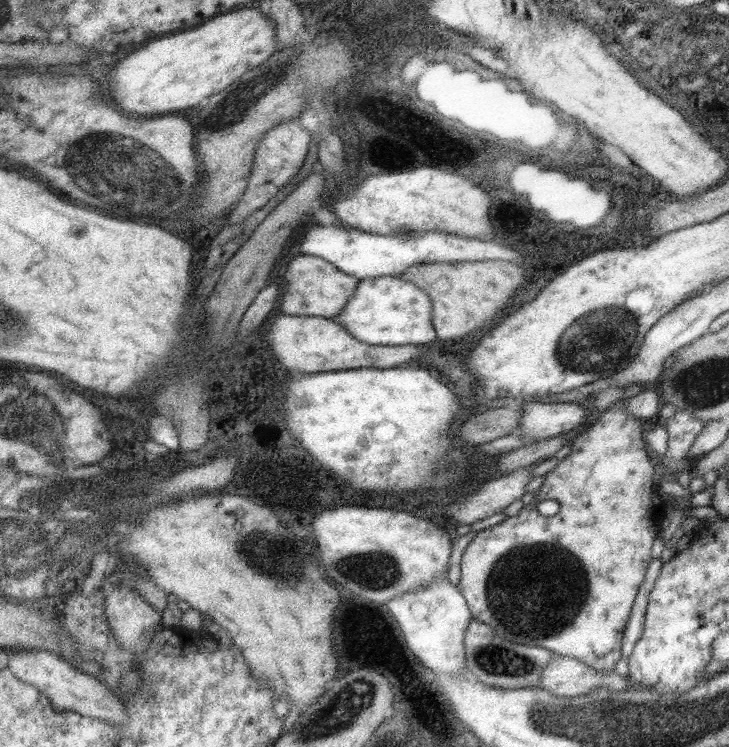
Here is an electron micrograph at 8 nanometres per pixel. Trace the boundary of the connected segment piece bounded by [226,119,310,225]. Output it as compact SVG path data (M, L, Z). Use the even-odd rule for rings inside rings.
M297 119L283 120L263 132L259 138L259 144L255 146L255 156L251 164L248 182L244 189L241 200L237 201L228 214L227 225L243 221L247 215L259 210L272 196L277 194L285 184L293 178L307 154L307 144L309 144L309 131L299 125Z

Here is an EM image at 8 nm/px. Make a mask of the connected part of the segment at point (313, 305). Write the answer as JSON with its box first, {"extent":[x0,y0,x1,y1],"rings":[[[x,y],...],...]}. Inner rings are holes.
{"extent":[281,254,358,319],"rings":[[[301,254],[293,257],[287,264],[283,276],[281,312],[291,316],[318,316],[333,319],[337,312],[347,304],[357,288],[358,279],[341,272],[333,264],[316,256]]]}

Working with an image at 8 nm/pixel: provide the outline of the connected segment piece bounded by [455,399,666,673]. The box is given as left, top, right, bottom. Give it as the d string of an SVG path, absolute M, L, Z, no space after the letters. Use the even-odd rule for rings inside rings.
M621 399L609 405L601 414L601 417L581 433L574 433L569 445L570 453L557 462L547 474L535 498L529 504L523 504L523 508L514 517L506 517L499 524L489 526L485 530L476 532L477 535L466 546L461 556L461 576L455 585L459 590L467 607L471 618L489 625L497 636L505 638L514 644L540 647L558 656L575 658L588 667L593 667L597 671L608 673L613 670L613 666L620 659L620 647L623 639L624 628L629 618L632 604L635 600L644 575L651 558L651 546L661 528L660 525L665 518L666 506L662 498L657 493L657 487L653 484L653 462L652 456L645 452L645 441L641 437L641 425L644 419L635 417L633 413L625 411L621 405ZM555 500L559 503L559 512L554 516L542 516L537 512L536 506L540 501Z

